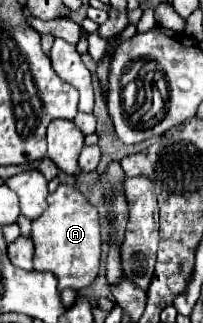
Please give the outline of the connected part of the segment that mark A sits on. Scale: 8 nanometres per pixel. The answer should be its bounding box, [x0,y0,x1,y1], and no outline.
[31,185,101,291]

